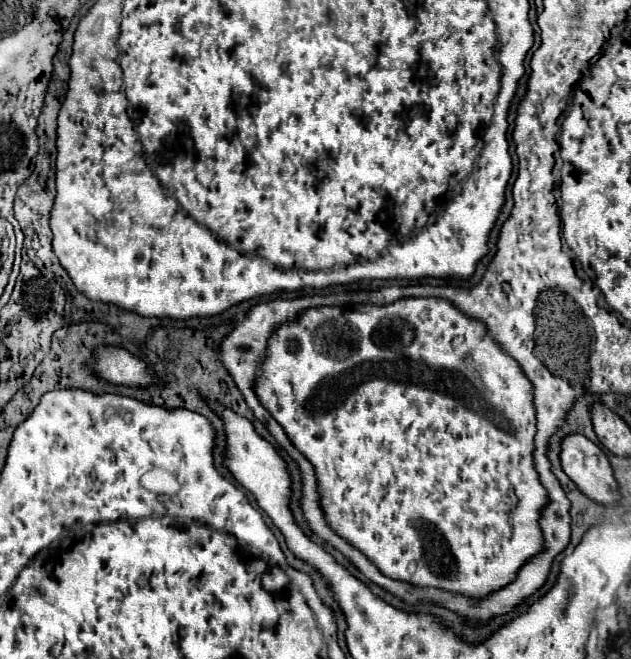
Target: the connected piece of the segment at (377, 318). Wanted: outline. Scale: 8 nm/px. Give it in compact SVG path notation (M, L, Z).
M411 297L389 305L361 303L355 307L305 309L293 321L281 323L271 333L271 339L267 339L265 359L259 361L259 373L255 377L255 395L271 417L283 427L283 431L287 431L293 447L299 449L299 453L313 465L325 523L329 523L329 527L347 543L355 545L389 579L407 581L417 587L437 587L481 601L491 595L491 591L499 591L503 585L513 583L519 567L543 551L545 541L539 519L543 509L549 505L549 495L539 481L533 461L533 439L537 433L533 385L523 375L519 363L511 359L507 351L503 351L503 347L499 347L499 343L489 335L483 321L465 315L447 299Z

